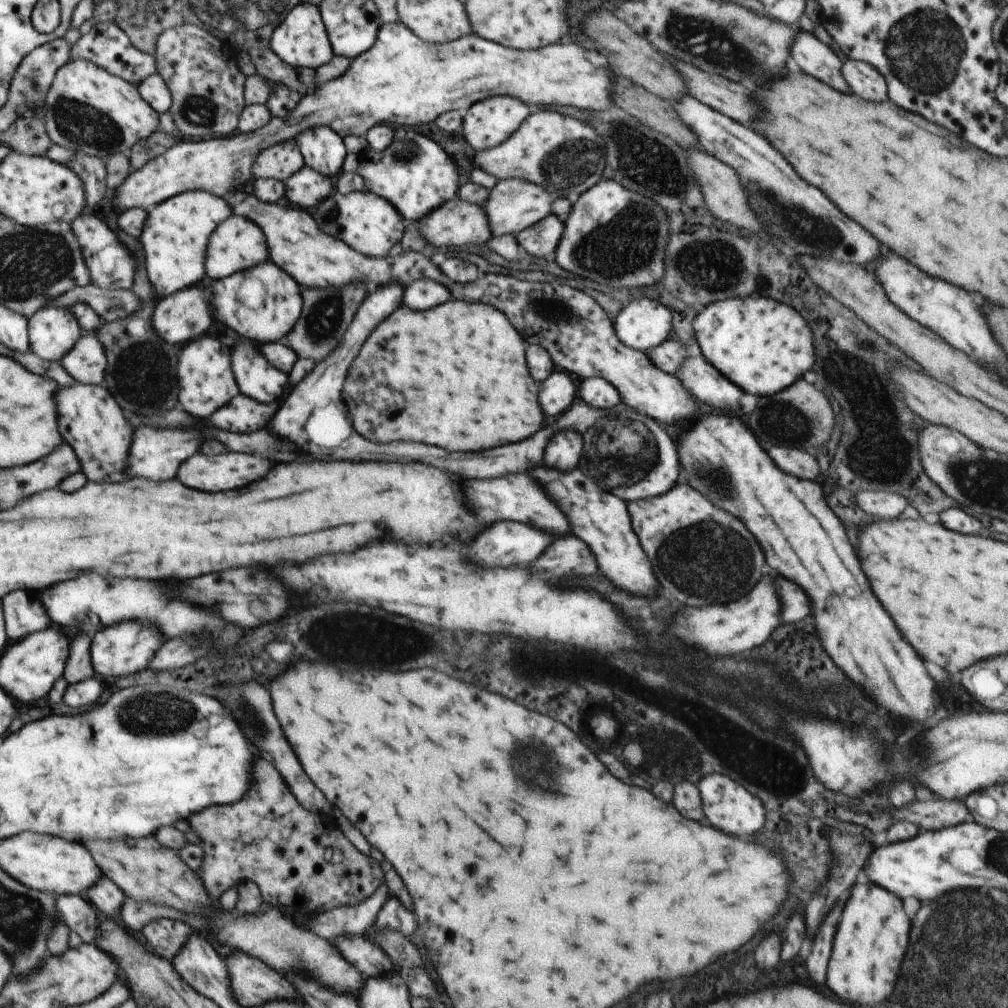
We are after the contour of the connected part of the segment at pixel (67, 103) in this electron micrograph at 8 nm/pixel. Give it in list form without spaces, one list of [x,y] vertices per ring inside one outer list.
[[[72,59],[57,70],[47,92],[44,118],[54,144],[100,157],[105,166],[113,154],[130,156],[136,142],[159,128],[159,112],[136,90],[136,85],[86,59]]]

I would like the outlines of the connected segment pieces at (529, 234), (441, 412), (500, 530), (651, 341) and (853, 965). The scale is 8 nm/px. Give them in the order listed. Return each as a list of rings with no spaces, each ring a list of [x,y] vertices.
[[[554,214],[544,217],[534,225],[515,235],[517,243],[532,256],[544,258],[554,255],[564,230],[564,223]]]
[[[450,300],[426,312],[398,308],[372,332],[349,368],[342,398],[354,430],[370,442],[422,442],[444,450],[480,452],[514,444],[540,430],[544,412],[538,404],[540,382],[534,382],[524,358],[526,346],[508,318],[486,304]]]
[[[498,522],[490,530],[480,534],[480,540],[476,538],[464,552],[466,558],[472,558],[476,566],[488,566],[488,568],[504,568],[504,566],[518,566],[518,564],[530,564],[536,560],[544,548],[550,544],[550,536],[546,532],[540,532],[532,526],[518,524],[518,522]]]
[[[634,299],[614,320],[616,336],[633,349],[646,353],[673,335],[672,313],[659,301]]]
[[[859,879],[858,884],[850,888],[850,894],[852,898],[846,902],[836,930],[826,984],[842,1002],[878,1004],[888,1000],[894,990],[894,982],[908,948],[910,920],[900,898],[894,898],[894,894],[868,880],[866,884],[860,884]]]

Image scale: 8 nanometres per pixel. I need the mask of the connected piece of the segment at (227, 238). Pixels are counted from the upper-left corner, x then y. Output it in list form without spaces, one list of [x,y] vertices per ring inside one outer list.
[[[240,215],[232,216],[228,218],[228,222],[224,222],[224,226],[220,226],[220,230],[216,230],[216,234],[212,234],[212,254],[208,254],[208,276],[218,280],[234,272],[242,272],[260,262],[266,262],[269,260],[268,256],[270,250],[266,246],[264,232],[252,220]]]

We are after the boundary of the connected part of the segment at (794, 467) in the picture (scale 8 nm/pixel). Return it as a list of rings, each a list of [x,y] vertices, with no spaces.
[[[774,446],[770,448],[770,456],[778,462],[778,466],[798,478],[808,478],[814,480],[818,476],[818,462],[800,447],[788,450],[784,446]]]

